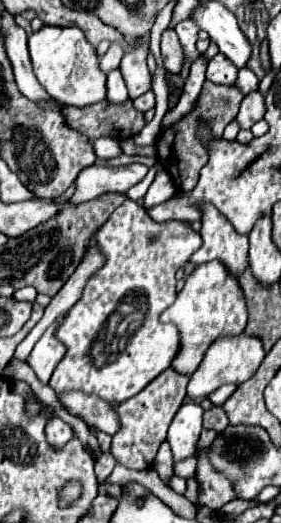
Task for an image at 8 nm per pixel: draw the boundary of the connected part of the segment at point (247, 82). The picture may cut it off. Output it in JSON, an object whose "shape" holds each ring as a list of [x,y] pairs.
{"shape":[[[243,68],[243,70],[237,72],[235,88],[239,88],[243,94],[249,94],[251,90],[257,90],[259,88],[259,80],[257,80],[257,76],[249,68]]]}

